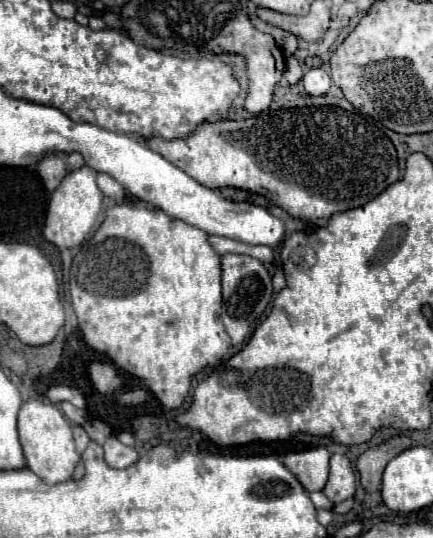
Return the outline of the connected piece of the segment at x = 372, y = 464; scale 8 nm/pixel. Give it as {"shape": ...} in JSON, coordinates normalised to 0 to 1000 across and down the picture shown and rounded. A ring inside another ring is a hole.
{"shape":[[[910,812],[896,816],[891,823],[878,823],[878,827],[864,827],[855,831],[850,838],[841,838],[827,857],[822,857],[822,868],[831,875],[831,890],[836,890],[836,901],[850,916],[868,913],[878,905],[878,894],[882,894],[882,875],[891,868],[891,861],[928,842],[938,831],[910,831]]]}

